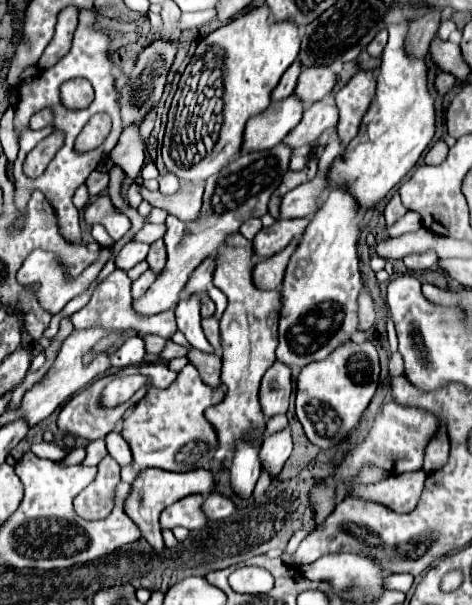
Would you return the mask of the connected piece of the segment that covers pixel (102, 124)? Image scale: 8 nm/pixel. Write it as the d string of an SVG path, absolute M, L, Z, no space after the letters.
M95 115L95 119L89 121L77 137L77 151L91 151L93 147L99 147L105 141L109 127L111 119L107 115Z

